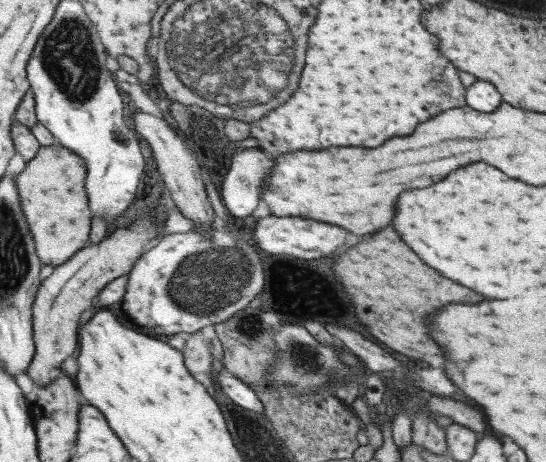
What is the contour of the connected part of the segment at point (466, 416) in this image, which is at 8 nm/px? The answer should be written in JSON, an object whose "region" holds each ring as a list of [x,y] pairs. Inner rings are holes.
{"region":[[[427,397],[426,409],[435,416],[449,416],[453,423],[465,426],[475,433],[482,432],[485,428],[485,420],[477,410],[470,408],[459,401],[450,399]]]}

